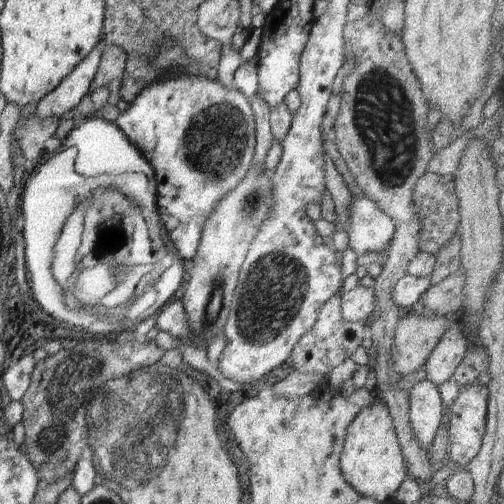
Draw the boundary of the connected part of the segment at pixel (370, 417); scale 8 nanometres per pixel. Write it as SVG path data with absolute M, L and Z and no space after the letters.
M378 395L376 401L364 407L348 425L340 466L344 480L356 492L381 503L398 495L400 484L407 479L407 466L395 433L393 418Z

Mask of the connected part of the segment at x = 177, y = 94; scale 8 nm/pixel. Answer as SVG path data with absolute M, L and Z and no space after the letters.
M190 73L151 82L112 123L128 137L155 170L159 217L168 230L178 257L192 260L198 250L203 224L214 205L244 178L253 162L255 122L247 96L236 88L226 88L217 78L209 79L201 74Z

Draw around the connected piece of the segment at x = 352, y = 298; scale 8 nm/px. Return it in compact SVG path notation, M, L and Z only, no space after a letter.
M358 285L351 291L341 292L341 313L351 323L367 323L375 307L372 287Z

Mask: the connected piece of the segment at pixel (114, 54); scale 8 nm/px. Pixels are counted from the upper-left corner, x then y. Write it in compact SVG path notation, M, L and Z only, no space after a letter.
M116 45L103 46L101 61L96 71L95 77L92 79L92 90L107 86L112 80L120 80L123 78L126 66L127 54Z

